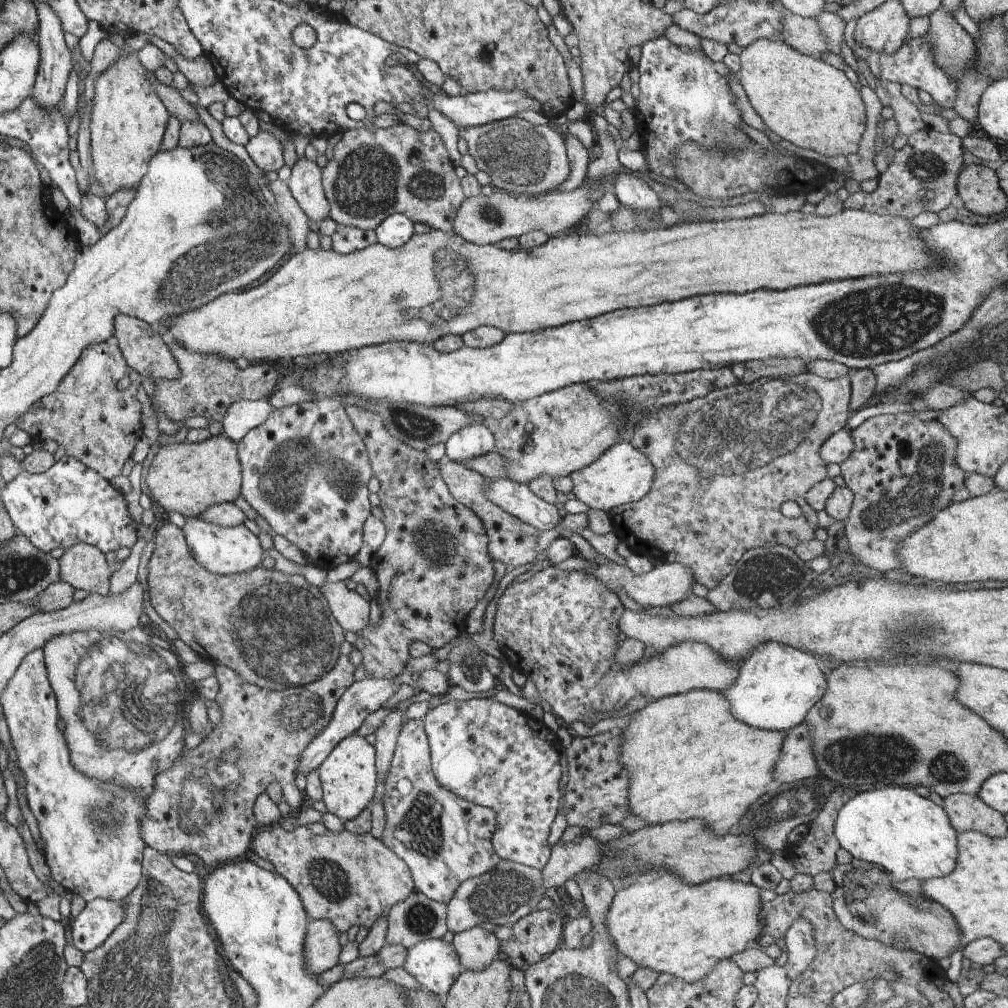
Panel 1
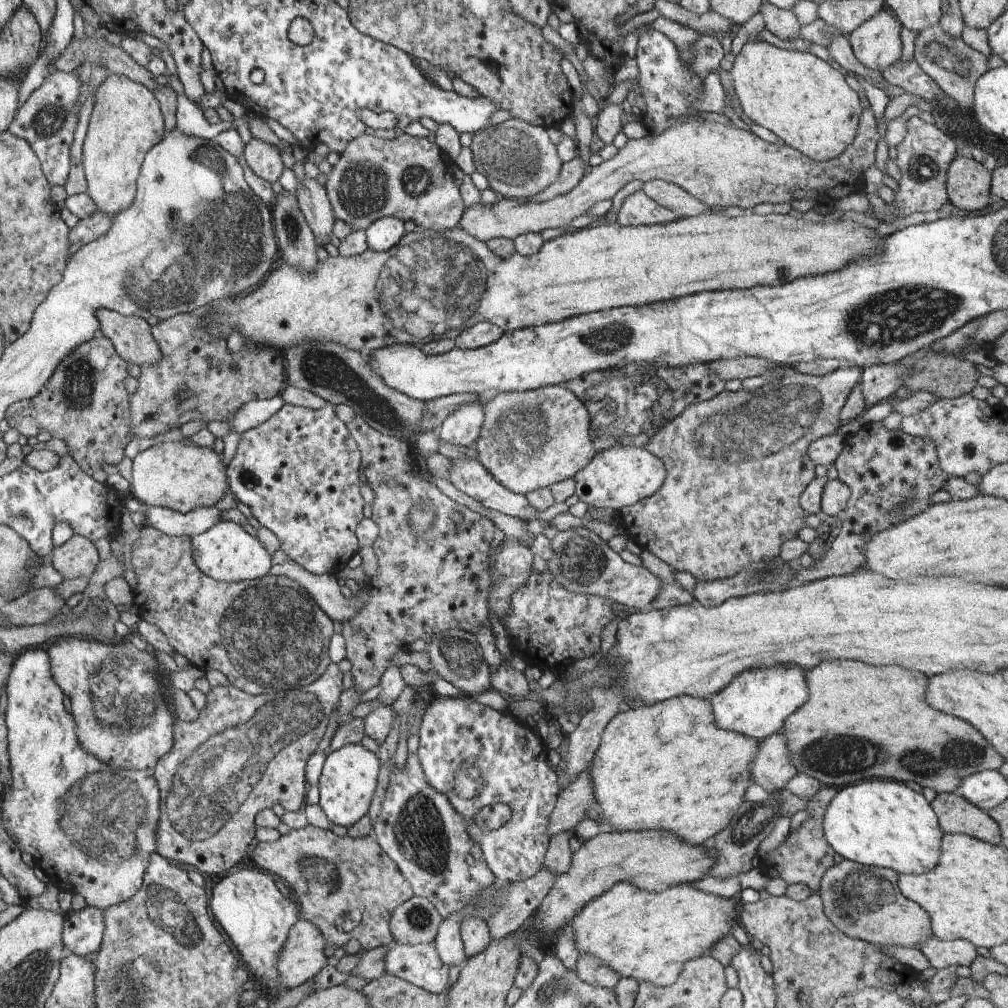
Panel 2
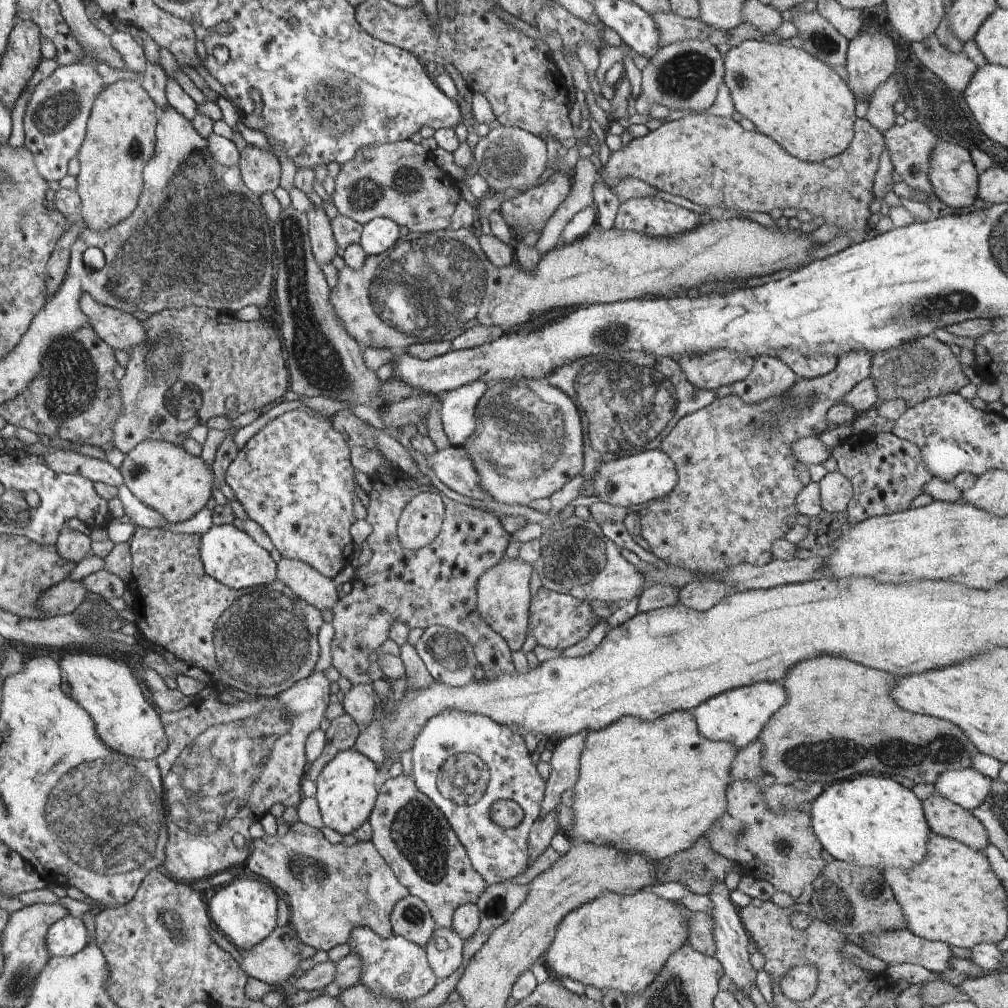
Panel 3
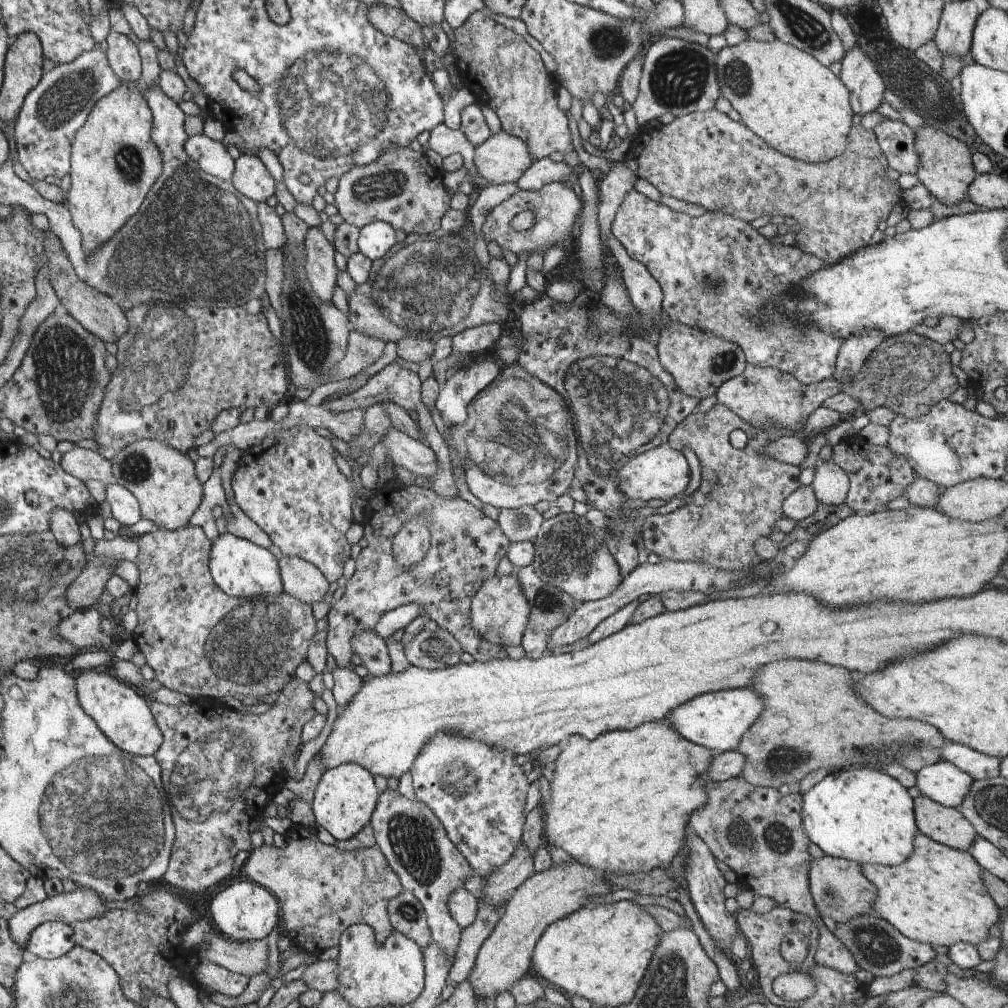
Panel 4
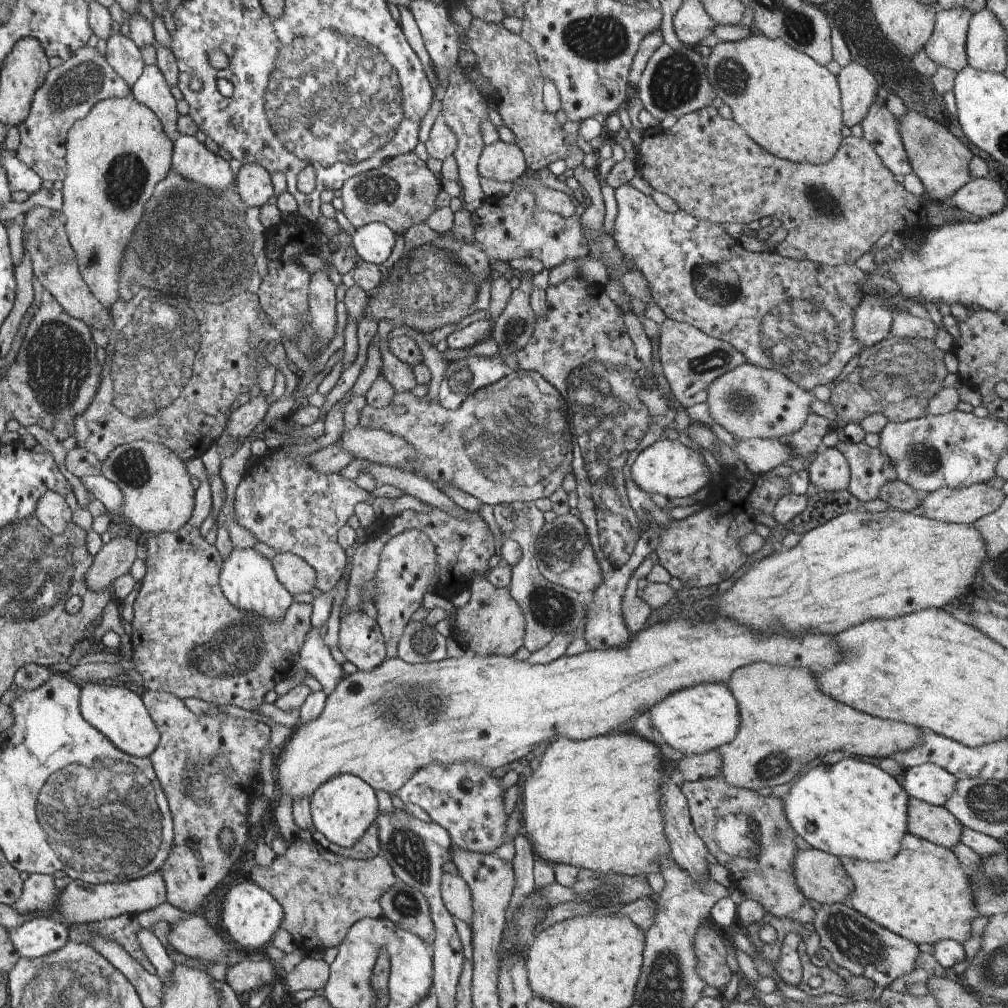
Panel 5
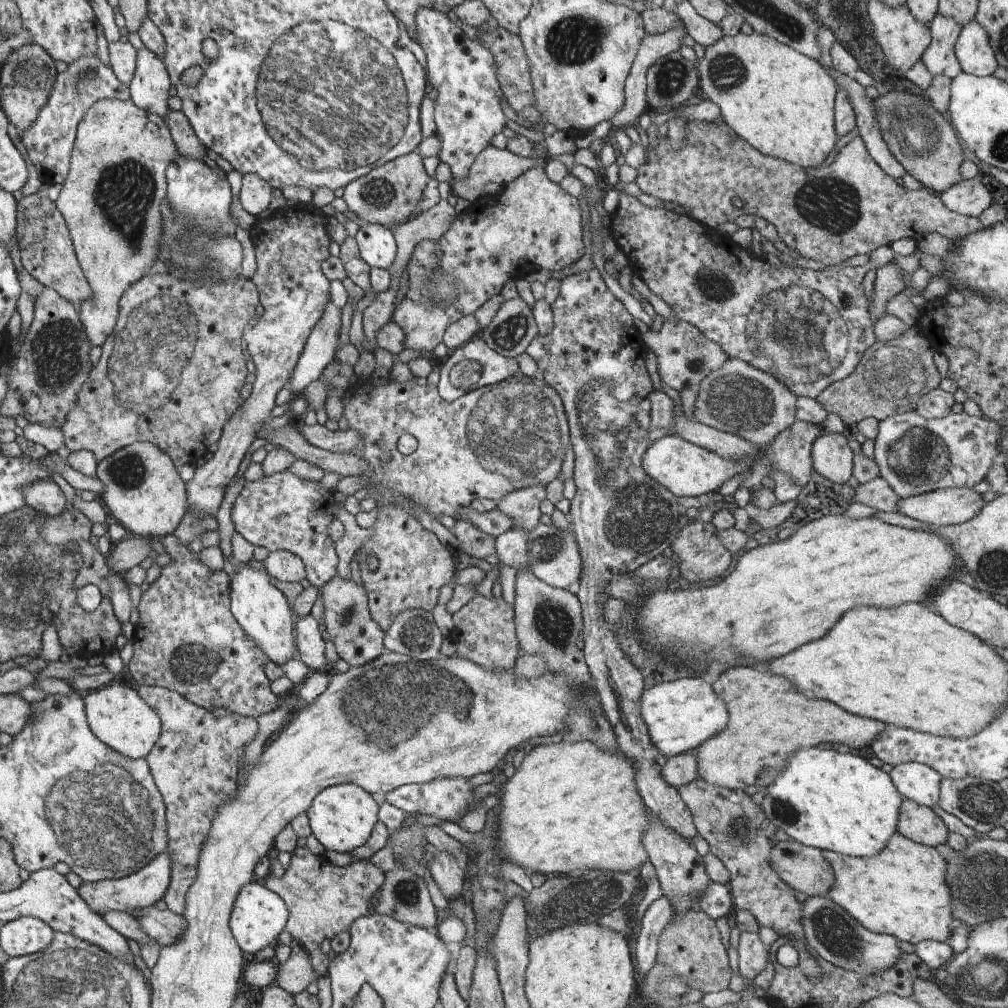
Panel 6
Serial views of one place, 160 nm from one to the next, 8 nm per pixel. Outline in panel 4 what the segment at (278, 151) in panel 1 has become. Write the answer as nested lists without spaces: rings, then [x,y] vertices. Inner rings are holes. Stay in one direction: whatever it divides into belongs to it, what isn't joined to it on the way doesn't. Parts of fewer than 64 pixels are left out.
[[[241,153],[237,159],[237,171],[233,172],[231,178],[234,186],[256,203],[268,202],[268,198],[272,198],[276,192],[273,173],[262,161],[258,154]]]

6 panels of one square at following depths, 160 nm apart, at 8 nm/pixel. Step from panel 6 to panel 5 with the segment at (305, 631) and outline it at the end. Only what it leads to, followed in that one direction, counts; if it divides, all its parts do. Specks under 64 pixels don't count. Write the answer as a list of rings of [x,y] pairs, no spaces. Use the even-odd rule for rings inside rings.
[[[314,628],[302,644],[295,667],[306,670],[324,688],[323,692],[330,696],[338,686],[338,682],[346,675],[342,665],[331,656],[328,646],[320,636],[319,630]]]

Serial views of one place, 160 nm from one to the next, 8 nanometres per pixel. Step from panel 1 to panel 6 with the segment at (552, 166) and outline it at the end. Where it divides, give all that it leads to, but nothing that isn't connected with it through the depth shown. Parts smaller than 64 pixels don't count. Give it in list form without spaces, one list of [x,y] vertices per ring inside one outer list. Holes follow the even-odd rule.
[[[490,145],[490,148],[485,148],[477,156],[473,166],[470,167],[467,180],[452,183],[453,194],[472,203],[476,198],[484,196],[483,188],[487,182],[506,186],[520,175],[524,175],[529,168],[536,165],[544,166],[547,160],[547,158],[523,157],[510,152],[507,148],[500,149]]]

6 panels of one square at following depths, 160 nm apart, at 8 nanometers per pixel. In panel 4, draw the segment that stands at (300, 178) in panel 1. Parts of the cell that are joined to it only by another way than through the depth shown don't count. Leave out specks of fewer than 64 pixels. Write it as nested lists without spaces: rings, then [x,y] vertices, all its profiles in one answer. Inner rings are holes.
[[[321,226],[309,227],[304,243],[307,255],[305,271],[313,291],[323,301],[331,301],[337,268],[341,264],[338,252],[324,235]]]

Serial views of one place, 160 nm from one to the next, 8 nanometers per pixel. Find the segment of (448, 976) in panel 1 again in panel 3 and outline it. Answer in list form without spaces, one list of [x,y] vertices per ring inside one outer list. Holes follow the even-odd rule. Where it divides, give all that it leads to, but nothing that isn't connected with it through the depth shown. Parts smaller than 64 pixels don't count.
[[[357,926],[351,933],[349,941],[352,952],[359,954],[362,961],[361,982],[373,993],[380,992],[385,997],[411,1002],[428,994],[437,986],[437,973],[429,964],[424,947],[400,935],[384,939],[368,926]]]

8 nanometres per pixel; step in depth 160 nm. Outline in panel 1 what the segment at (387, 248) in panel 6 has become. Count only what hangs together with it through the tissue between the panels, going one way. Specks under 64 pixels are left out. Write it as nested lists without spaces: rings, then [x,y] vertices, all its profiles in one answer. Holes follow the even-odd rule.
[[[405,214],[387,216],[375,229],[377,242],[390,248],[398,248],[412,241],[414,223]]]

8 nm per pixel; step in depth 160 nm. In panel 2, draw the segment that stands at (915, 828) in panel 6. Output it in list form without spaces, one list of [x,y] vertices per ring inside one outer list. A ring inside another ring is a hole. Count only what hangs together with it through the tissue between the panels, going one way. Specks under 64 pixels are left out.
[[[958,792],[937,793],[930,804],[945,833],[964,833],[993,845],[1001,844],[998,823]]]

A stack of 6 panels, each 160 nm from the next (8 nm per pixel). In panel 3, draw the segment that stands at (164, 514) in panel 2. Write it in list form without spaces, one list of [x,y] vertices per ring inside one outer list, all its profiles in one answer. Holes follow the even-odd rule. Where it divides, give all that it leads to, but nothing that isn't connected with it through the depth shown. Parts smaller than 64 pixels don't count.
[[[122,484],[118,487],[117,496],[122,501],[125,513],[136,526],[147,529],[162,529],[166,526],[167,518],[157,510],[142,504],[126,485]]]

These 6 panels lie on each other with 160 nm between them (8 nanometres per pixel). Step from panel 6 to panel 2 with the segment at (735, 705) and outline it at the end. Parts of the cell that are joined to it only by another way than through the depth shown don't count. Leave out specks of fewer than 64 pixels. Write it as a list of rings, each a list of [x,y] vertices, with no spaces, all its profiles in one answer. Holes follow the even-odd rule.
[[[845,660],[821,662],[818,666],[807,671],[805,675],[809,688],[808,700],[796,712],[786,718],[782,731],[786,735],[787,747],[797,772],[813,776],[821,782],[822,786],[841,788],[845,785],[852,786],[871,779],[890,779],[898,780],[901,783],[916,782],[922,787],[932,788],[937,793],[954,793],[959,788],[963,777],[968,776],[968,774],[984,769],[999,769],[1006,762],[1005,758],[992,748],[991,744],[983,738],[982,734],[972,724],[967,723],[963,718],[945,712],[938,712],[934,708],[928,708],[924,696],[926,688],[928,688],[928,678],[922,672],[912,672],[912,669],[905,669],[900,665],[874,666],[862,661]]]

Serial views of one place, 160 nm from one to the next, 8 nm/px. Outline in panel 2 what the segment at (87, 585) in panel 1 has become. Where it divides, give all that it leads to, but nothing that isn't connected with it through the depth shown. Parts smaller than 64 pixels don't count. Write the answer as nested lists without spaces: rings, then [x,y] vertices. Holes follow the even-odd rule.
[[[82,535],[72,537],[52,552],[53,567],[64,580],[90,578],[100,559],[94,542]]]

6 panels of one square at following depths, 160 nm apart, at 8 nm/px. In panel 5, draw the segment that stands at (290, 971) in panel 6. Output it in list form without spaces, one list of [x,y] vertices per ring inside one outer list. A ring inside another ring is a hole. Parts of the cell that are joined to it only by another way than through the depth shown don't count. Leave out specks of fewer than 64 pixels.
[[[306,957],[294,967],[290,973],[282,973],[285,988],[290,994],[295,994],[302,990],[322,990],[329,980],[329,965],[324,960],[313,960]]]

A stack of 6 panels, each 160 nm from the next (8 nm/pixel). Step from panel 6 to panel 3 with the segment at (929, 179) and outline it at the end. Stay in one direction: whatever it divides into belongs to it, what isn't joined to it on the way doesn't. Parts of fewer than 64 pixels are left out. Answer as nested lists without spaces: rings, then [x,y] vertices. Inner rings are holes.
[[[940,140],[931,152],[929,165],[929,179],[933,192],[944,204],[960,210],[970,208],[976,202],[979,174],[968,149]]]

